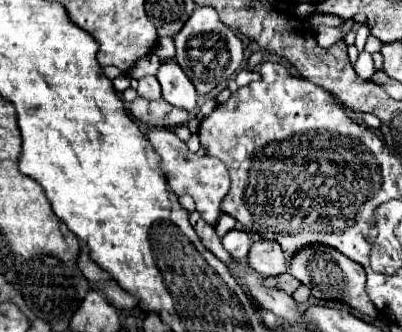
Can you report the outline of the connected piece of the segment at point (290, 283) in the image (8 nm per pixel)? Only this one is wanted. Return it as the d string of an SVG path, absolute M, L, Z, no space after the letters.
M284 272L284 274L280 274L280 276L274 276L274 278L268 278L266 280L266 286L278 286L278 288L282 288L286 294L294 294L296 290L298 290L298 286L300 286L300 282L292 276L292 274L288 274L288 272Z

